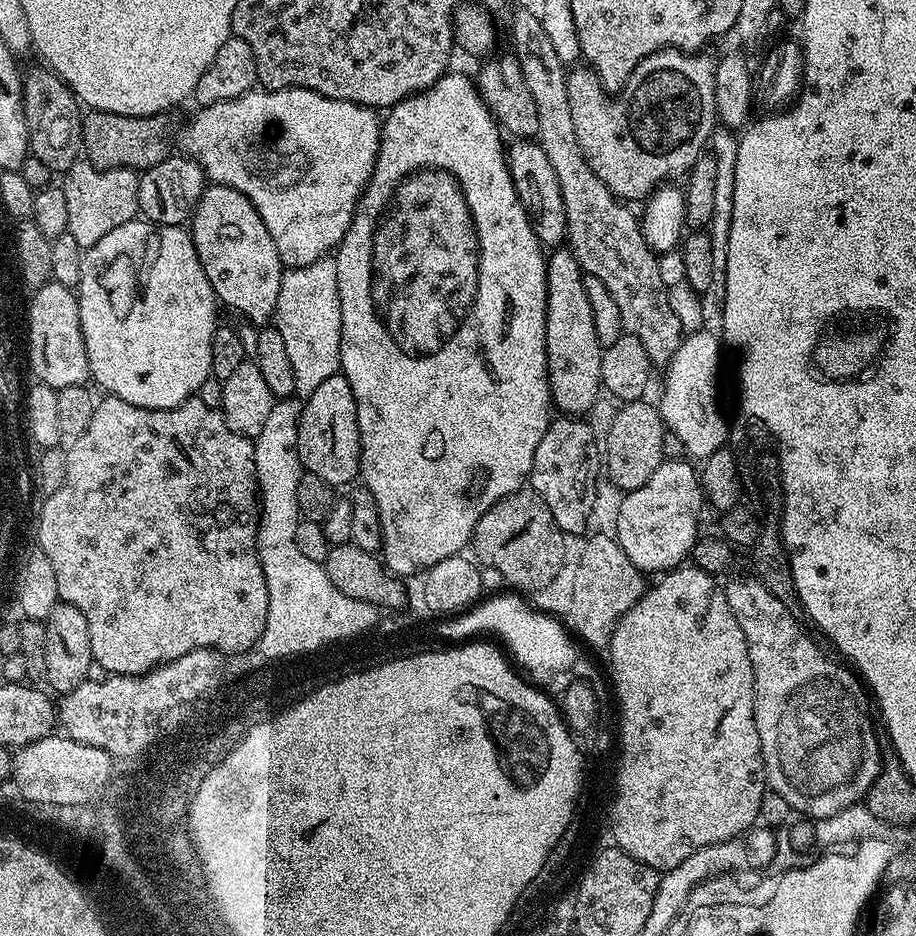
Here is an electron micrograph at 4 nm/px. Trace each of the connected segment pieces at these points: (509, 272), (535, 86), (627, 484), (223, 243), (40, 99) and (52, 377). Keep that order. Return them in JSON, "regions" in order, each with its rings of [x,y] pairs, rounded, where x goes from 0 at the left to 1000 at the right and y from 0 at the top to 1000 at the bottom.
{"regions":[[[[497,75],[490,76],[464,98],[456,98],[434,109],[418,125],[410,181],[406,183],[397,203],[395,220],[390,222],[382,237],[382,246],[378,246],[370,265],[365,269],[369,284],[369,318],[373,327],[371,397],[382,408],[382,417],[389,426],[393,460],[392,512],[396,520],[408,528],[408,536],[413,536],[419,606],[429,615],[438,618],[447,618],[453,611],[462,613],[483,600],[483,596],[503,593],[512,584],[526,549],[578,516],[583,481],[587,481],[587,472],[592,472],[592,464],[596,464],[600,448],[598,436],[604,435],[598,416],[596,382],[596,269],[588,254],[581,249],[581,238],[576,236],[574,224],[561,203],[552,154],[546,151],[546,145],[548,138],[531,113],[514,80],[505,81]]],[[[568,9],[559,17],[559,51],[562,57],[566,71],[570,71],[570,83],[574,83],[574,92],[579,96],[579,105],[583,105],[583,114],[587,118],[588,128],[588,146],[587,153],[592,160],[596,160],[596,169],[600,169],[600,177],[605,177],[605,190],[609,190],[609,199],[614,207],[614,216],[616,217],[616,228],[618,229],[618,237],[620,246],[618,249],[619,260],[629,271],[629,278],[633,281],[641,294],[653,297],[657,301],[657,306],[662,306],[662,310],[666,310],[666,318],[670,318],[670,323],[675,326],[675,331],[679,331],[679,348],[682,356],[692,358],[704,371],[705,378],[709,380],[713,390],[728,391],[736,382],[737,375],[748,363],[749,356],[745,344],[740,344],[740,335],[736,335],[736,327],[731,327],[731,318],[729,317],[730,304],[725,303],[725,291],[721,287],[717,270],[713,269],[712,264],[705,259],[703,247],[699,245],[699,235],[689,226],[684,217],[678,216],[670,206],[657,194],[657,190],[653,190],[653,186],[648,186],[648,182],[644,182],[644,177],[640,173],[640,169],[635,165],[635,160],[631,156],[631,143],[627,143],[627,126],[622,126],[622,100],[620,99],[620,78],[618,66],[614,62],[609,62],[609,58],[605,53],[605,49],[600,46],[600,36],[596,36],[596,32],[590,27],[588,16],[575,13],[574,10]]],[[[706,426],[678,431],[670,451],[666,454],[664,466],[657,470],[657,483],[662,488],[662,509],[678,527],[697,524],[710,515],[710,506],[718,502],[726,490],[723,485],[723,468],[727,456],[715,431],[706,432]]],[[[228,196],[210,226],[207,247],[216,280],[221,280],[225,297],[229,297],[237,322],[276,342],[279,348],[291,347],[300,339],[303,310],[308,310],[312,287],[295,246],[290,246],[290,237],[286,237],[273,212],[251,199]]],[[[50,71],[28,77],[24,83],[25,118],[29,130],[34,166],[49,174],[59,186],[70,186],[91,163],[91,123],[79,95]]],[[[53,301],[40,310],[34,329],[36,331],[28,385],[35,388],[38,405],[60,416],[91,411],[98,399],[84,313],[67,303]]]]}

